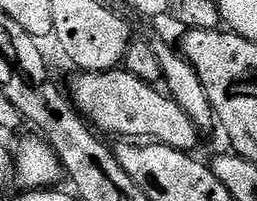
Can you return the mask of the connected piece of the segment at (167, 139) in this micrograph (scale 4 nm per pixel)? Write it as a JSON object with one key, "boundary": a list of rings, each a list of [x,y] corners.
{"boundary":[[[123,68],[100,70],[96,74],[80,72],[75,76],[70,89],[74,105],[101,135],[117,134],[115,137],[120,140],[155,140],[175,150],[195,151],[201,131],[163,89],[138,80],[138,76]]]}

